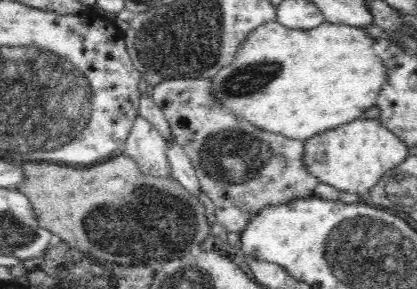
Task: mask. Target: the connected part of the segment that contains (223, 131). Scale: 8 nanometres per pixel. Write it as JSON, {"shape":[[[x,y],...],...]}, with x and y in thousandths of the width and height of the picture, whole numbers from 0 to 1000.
{"shape":[[[501,273],[391,277],[365,304],[362,336],[403,415],[412,471],[458,547],[487,664],[516,709],[518,765],[544,806],[578,806],[633,720],[748,678],[765,630],[731,588],[727,484],[635,457],[590,415],[573,415],[513,339],[508,301]]]}

